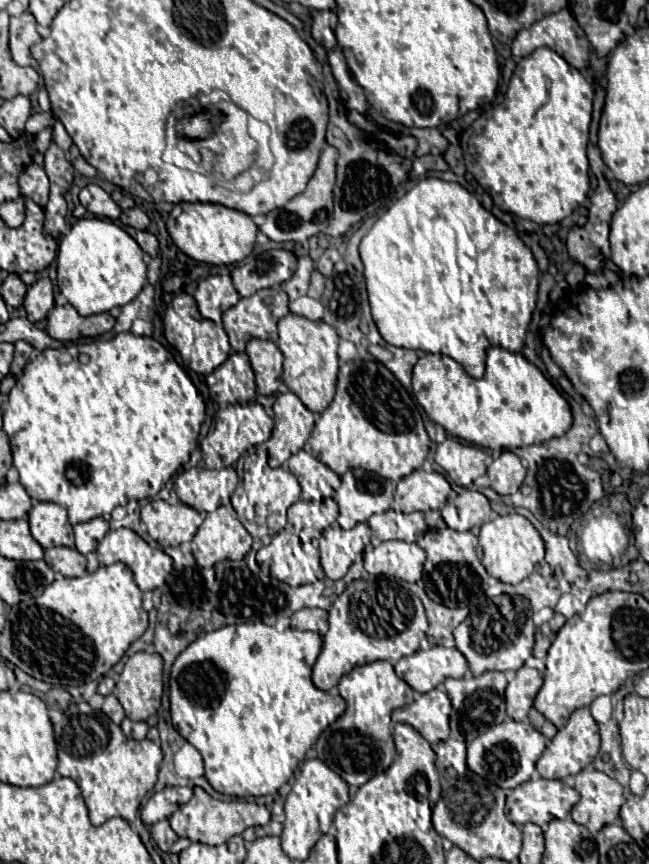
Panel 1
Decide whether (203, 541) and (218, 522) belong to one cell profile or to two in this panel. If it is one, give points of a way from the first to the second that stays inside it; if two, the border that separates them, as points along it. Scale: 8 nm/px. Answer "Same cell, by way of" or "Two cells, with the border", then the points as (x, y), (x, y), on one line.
Same cell, by way of (212, 535)

